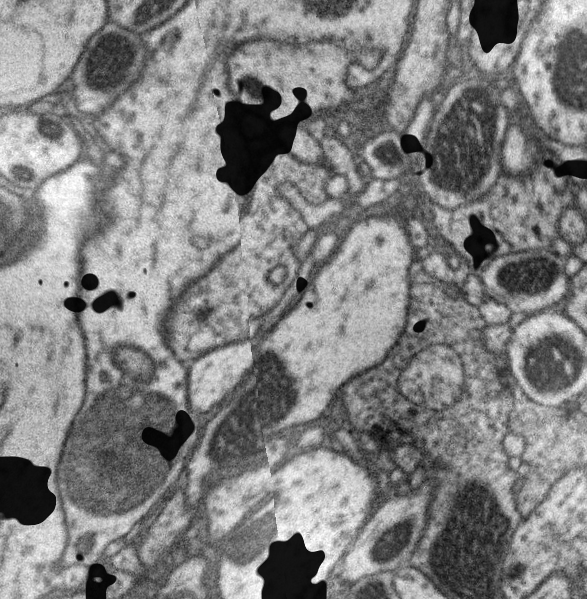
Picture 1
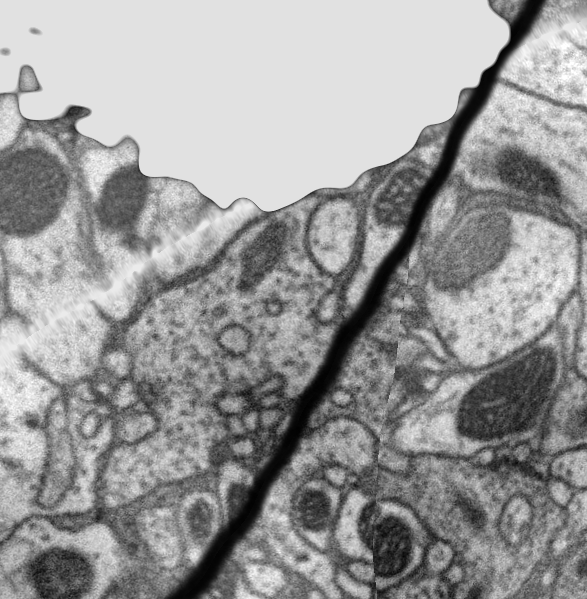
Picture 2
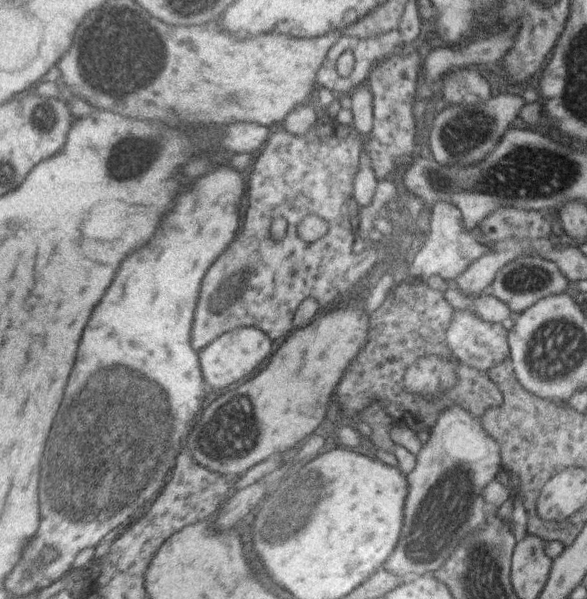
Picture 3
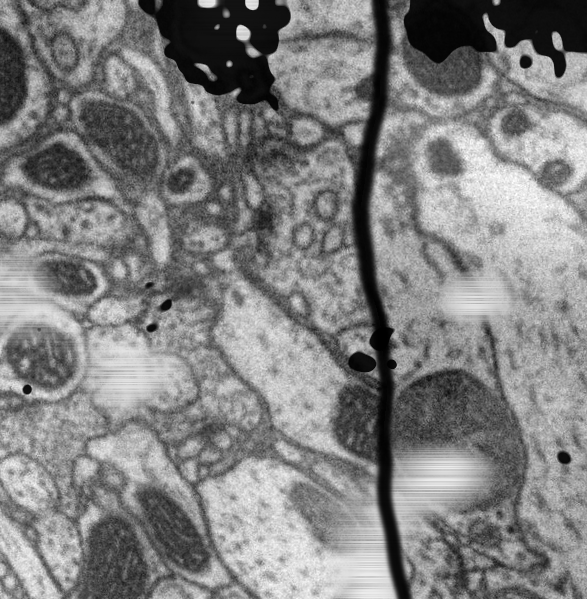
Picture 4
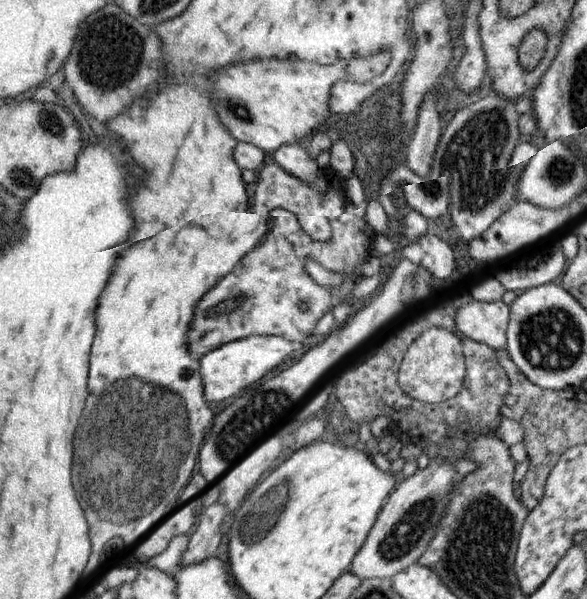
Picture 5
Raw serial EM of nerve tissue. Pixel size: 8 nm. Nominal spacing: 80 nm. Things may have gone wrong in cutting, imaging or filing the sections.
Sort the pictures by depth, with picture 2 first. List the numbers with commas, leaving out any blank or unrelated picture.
2, 3, 4, 5, 1

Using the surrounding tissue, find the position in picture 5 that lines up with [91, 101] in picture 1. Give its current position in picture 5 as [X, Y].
[91, 91]

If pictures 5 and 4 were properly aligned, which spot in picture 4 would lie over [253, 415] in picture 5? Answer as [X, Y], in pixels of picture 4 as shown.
[367, 409]

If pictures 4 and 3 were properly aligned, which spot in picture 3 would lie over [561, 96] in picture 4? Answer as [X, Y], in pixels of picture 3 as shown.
[1, 88]

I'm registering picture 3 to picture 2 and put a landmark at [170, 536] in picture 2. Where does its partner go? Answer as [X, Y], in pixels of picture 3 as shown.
[465, 103]

